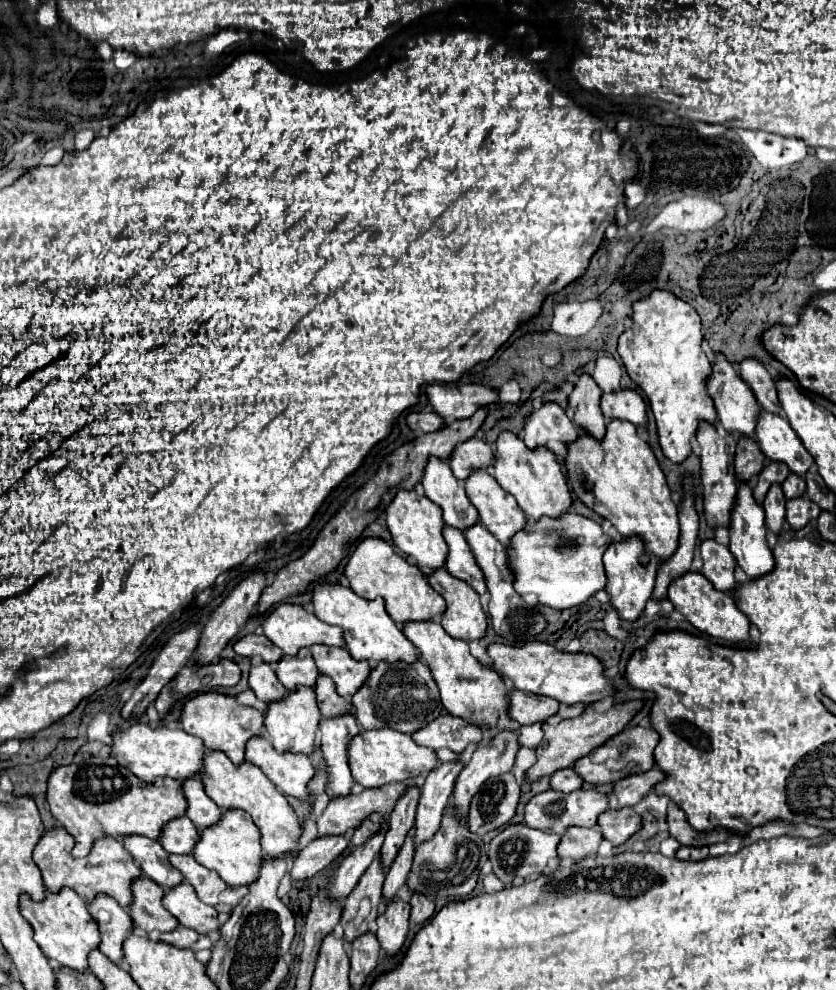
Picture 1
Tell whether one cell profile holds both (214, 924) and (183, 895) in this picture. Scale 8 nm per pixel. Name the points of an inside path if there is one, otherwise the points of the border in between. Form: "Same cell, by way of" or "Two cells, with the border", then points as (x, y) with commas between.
Same cell, by way of (208, 923)

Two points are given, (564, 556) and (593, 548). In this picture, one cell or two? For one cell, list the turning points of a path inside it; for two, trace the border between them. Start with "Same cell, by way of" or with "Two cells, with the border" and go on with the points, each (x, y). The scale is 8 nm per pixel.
Same cell, by way of (579, 555)

